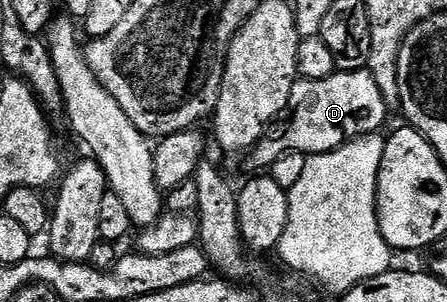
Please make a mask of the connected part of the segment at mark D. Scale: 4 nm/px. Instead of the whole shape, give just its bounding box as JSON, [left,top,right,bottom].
[247,69,387,169]

